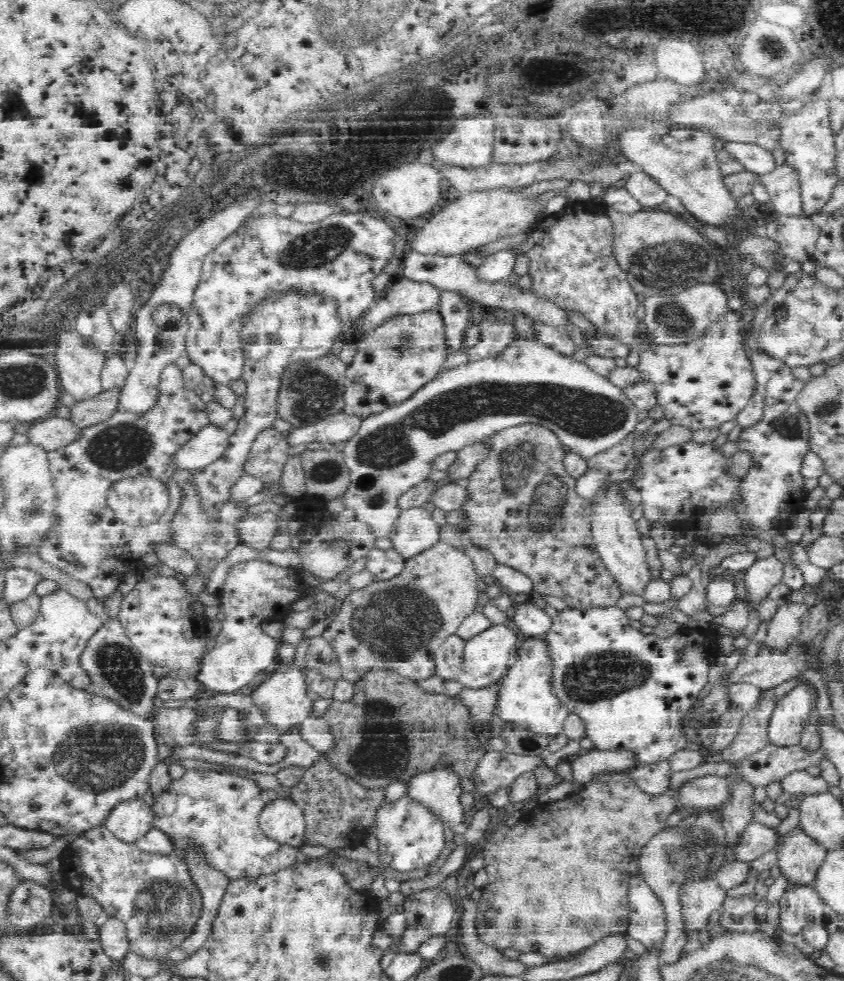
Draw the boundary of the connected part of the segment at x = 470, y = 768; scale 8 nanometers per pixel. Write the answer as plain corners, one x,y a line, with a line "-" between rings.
368,671
354,686
355,691
349,701
333,701
324,714
334,744
323,754
323,760
362,789
384,791
392,782
402,782
408,786
416,775
438,769
452,771
460,780
470,778
479,760
488,752
482,727
478,726
459,696
428,694
412,679
392,671

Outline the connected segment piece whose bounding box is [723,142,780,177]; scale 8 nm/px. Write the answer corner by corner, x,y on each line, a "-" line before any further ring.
732,142
724,145
724,151
734,158
737,158
745,167
747,172
757,177
774,174
780,166
771,152
758,146
750,144
733,144

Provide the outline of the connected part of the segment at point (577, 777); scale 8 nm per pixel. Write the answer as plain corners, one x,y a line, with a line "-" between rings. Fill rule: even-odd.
596,751
577,757
571,762
573,779
576,786
584,786
595,775
606,773
624,773
634,764
626,751

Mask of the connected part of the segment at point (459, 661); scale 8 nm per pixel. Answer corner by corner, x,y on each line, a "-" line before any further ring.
454,635
444,642
434,654
436,676
442,680
456,681
463,669
463,650
465,643

